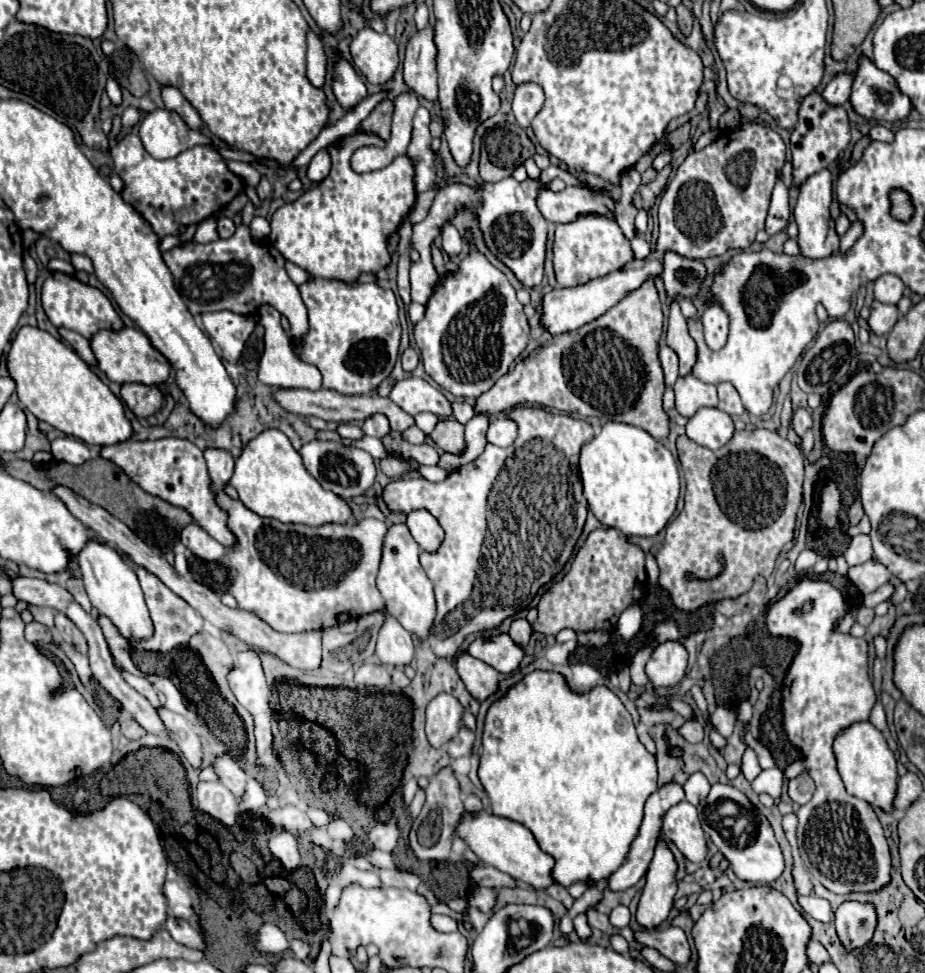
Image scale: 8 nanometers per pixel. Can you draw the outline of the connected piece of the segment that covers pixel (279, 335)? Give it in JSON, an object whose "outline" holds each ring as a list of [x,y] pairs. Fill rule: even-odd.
{"outline":[[[260,307],[258,311],[258,323],[264,327],[264,353],[258,365],[258,379],[272,387],[272,389],[308,389],[308,391],[318,391],[322,387],[322,375],[316,367],[312,367],[310,363],[304,363],[296,357],[296,353],[292,351],[290,345],[290,337],[288,333],[284,333],[282,325],[280,325],[280,313],[274,307]]]}

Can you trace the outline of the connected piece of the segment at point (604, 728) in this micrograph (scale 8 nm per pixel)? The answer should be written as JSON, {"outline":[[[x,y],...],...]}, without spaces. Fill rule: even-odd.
{"outline":[[[534,671],[534,673],[526,675],[516,687],[512,687],[506,693],[506,697],[502,697],[498,703],[494,703],[488,709],[482,743],[484,743],[484,749],[482,749],[482,757],[480,757],[478,777],[480,777],[488,797],[490,797],[492,811],[496,815],[500,815],[500,817],[522,823],[524,827],[528,827],[534,833],[540,849],[544,853],[552,855],[554,861],[556,861],[556,865],[552,869],[552,879],[562,887],[570,887],[576,881],[592,885],[592,883],[598,883],[602,879],[610,879],[610,875],[626,861],[630,845],[632,845],[632,841],[636,839],[636,835],[640,831],[646,799],[654,791],[658,791],[658,785],[656,785],[656,757],[638,741],[632,717],[626,711],[626,707],[622,705],[622,701],[608,687],[594,687],[592,691],[578,695],[578,693],[572,693],[568,689],[562,675],[552,673],[552,671]]]}

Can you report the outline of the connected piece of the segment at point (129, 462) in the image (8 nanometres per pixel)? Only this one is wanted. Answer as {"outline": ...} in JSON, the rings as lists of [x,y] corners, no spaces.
{"outline":[[[176,437],[158,439],[158,441],[126,441],[126,443],[102,447],[100,455],[116,463],[134,483],[138,483],[150,495],[156,495],[168,501],[170,505],[188,511],[192,519],[224,547],[230,547],[234,543],[232,533],[228,531],[226,525],[228,515],[224,515],[224,511],[220,511],[220,507],[216,507],[216,501],[212,499],[204,455],[194,443]]]}

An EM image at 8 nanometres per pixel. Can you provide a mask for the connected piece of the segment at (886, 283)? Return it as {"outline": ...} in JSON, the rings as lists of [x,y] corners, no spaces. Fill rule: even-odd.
{"outline":[[[882,275],[874,283],[874,297],[880,303],[898,303],[904,293],[904,283],[896,275]]]}

